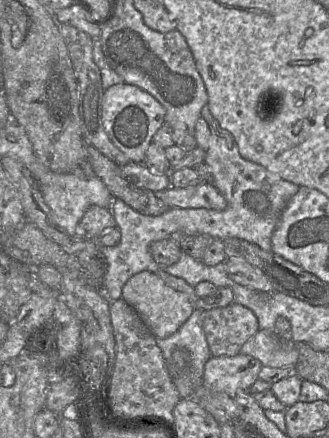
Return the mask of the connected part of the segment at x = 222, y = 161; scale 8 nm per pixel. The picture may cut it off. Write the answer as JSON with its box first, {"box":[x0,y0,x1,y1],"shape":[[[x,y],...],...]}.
{"box":[99,104,300,301],"shape":[[[207,104],[203,106],[201,116],[210,129],[209,147],[204,163],[209,166],[213,175],[212,184],[226,199],[227,207],[224,210],[169,208],[159,216],[148,216],[135,211],[121,199],[113,198],[110,209],[121,239],[116,246],[99,247],[107,262],[102,293],[110,301],[122,297],[123,286],[133,275],[148,270],[149,264],[154,261],[149,250],[150,244],[166,239],[175,232],[185,235],[203,234],[210,239],[219,240],[239,238],[254,243],[265,251],[272,251],[273,232],[287,203],[300,186],[242,158],[234,137],[221,128]]]}

